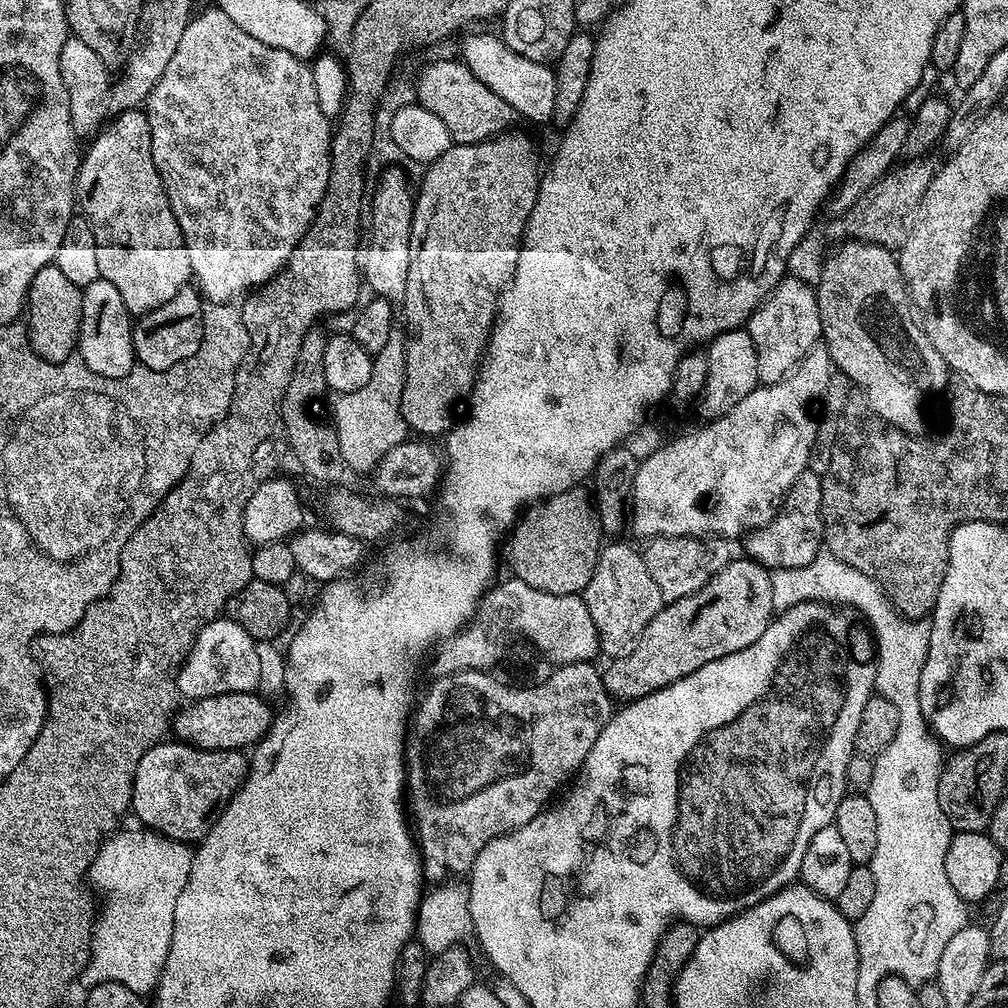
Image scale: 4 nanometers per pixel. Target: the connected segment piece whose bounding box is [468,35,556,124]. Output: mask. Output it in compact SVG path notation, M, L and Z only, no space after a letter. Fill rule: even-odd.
M499 36L484 44L484 52L480 52L480 64L471 64L468 68L488 89L494 90L500 100L506 101L517 115L536 124L548 122L554 110L554 72L544 62L536 62L518 55Z

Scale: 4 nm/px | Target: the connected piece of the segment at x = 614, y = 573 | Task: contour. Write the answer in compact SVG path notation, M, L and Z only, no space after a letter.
M628 544L601 547L596 569L587 580L582 597L597 628L599 651L608 658L619 658L636 643L650 618L654 618L654 614L664 607L666 602L662 598L662 590L658 590L654 578L650 578L643 555Z

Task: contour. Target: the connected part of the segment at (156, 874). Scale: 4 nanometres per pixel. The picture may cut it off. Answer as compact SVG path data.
M152 830L139 831L113 832L101 844L94 862L88 867L86 874L91 880L90 884L104 892L104 909L100 912L100 920L98 912L98 919L94 924L94 939L90 945L90 952L96 957L87 961L86 969L88 968L89 981L96 982L101 978L118 980L128 988L148 994L160 981L168 957L170 938L174 934L174 906L178 906L178 898L182 890L186 890L194 852L183 840L169 839Z

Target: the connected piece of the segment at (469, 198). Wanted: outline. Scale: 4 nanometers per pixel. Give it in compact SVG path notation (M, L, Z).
M516 130L501 134L492 140L480 140L477 144L467 142L453 143L441 157L429 163L423 170L424 181L414 196L412 206L412 229L410 230L410 270L406 270L406 290L402 307L404 307L404 324L406 329L406 374L404 375L404 389L402 390L402 402L400 413L411 431L417 437L430 438L428 436L443 437L453 427L452 407L463 401L472 391L476 382L478 369L486 355L488 337L492 335L492 323L496 321L496 314L500 307L500 298L504 295L505 288L511 284L514 278L516 263L520 257L522 241L524 239L524 228L528 225L530 214L534 210L536 195L540 189L541 169L536 169L532 163L536 156L532 153L532 144L524 136L519 136Z

